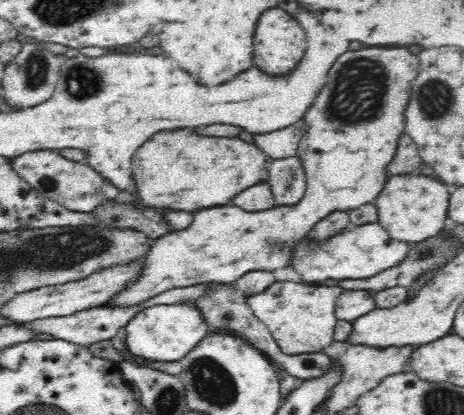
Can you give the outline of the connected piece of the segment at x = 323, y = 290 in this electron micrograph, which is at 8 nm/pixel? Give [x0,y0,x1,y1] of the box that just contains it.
[245,281,343,355]

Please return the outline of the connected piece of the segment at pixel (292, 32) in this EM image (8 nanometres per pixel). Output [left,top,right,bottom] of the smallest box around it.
[253,8,306,74]

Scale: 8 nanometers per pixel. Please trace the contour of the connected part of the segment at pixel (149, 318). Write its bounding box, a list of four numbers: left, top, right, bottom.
[125,303,211,362]

